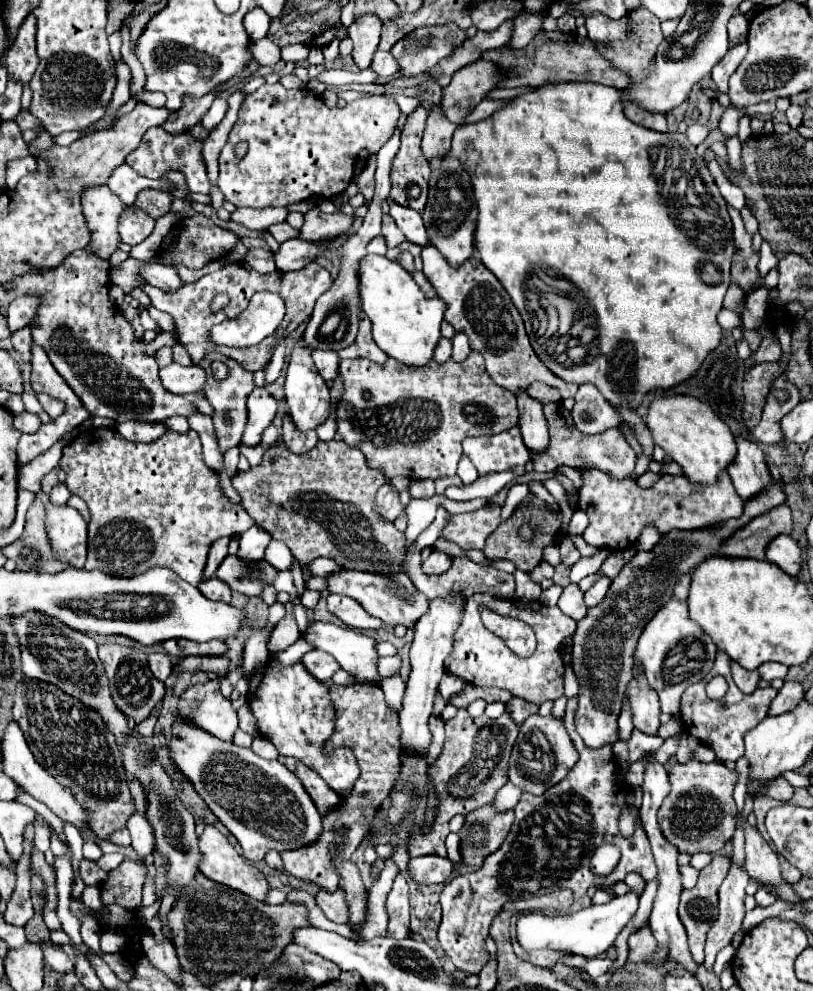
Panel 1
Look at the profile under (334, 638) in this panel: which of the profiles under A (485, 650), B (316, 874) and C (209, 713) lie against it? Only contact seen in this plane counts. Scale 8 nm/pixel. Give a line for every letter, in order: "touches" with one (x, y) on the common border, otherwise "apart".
A: apart
B: touches (367, 683)
C: apart

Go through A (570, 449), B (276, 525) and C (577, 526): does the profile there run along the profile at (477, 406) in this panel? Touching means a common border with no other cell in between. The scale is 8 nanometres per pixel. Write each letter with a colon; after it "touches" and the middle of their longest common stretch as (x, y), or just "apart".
A: apart
B: touches (366, 458)
C: apart

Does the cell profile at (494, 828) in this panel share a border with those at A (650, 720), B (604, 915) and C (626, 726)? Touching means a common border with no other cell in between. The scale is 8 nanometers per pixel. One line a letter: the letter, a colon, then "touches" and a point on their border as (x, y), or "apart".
A: apart
B: apart
C: apart

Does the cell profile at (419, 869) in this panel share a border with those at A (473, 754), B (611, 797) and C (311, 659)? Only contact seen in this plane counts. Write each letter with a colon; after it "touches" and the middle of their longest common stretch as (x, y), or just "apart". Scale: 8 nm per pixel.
A: touches (428, 855)
B: touches (449, 878)
C: apart

